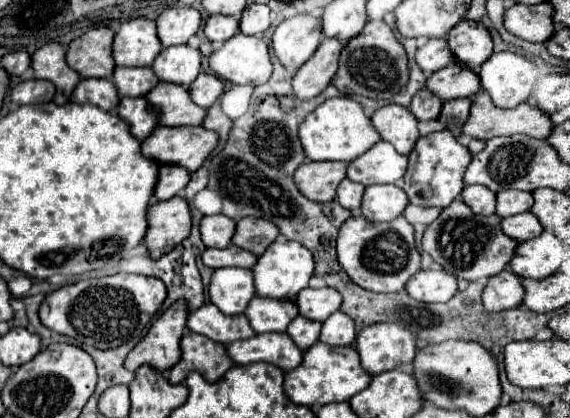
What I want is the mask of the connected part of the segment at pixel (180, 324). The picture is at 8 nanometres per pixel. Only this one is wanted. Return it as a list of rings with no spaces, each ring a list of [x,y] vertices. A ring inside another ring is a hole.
[[[174,302],[148,330],[148,334],[126,356],[124,368],[136,370],[142,364],[166,372],[180,360],[180,338],[186,328],[186,304]]]

